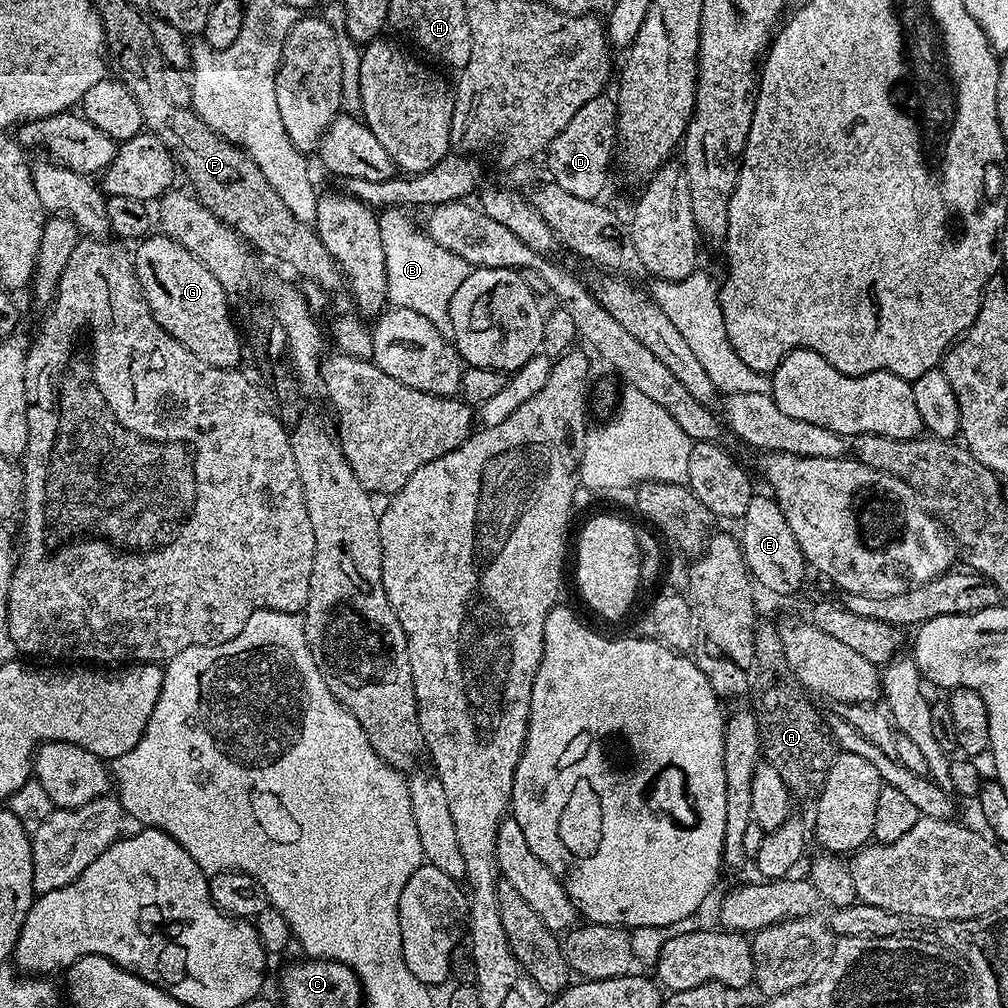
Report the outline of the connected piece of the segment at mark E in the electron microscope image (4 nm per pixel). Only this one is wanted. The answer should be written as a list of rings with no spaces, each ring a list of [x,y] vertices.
[[[768,494],[765,496],[753,495],[750,506],[746,506],[746,514],[742,518],[743,524],[744,529],[738,532],[738,539],[753,581],[759,587],[761,584],[766,591],[773,592],[776,596],[794,595],[804,580],[806,561],[794,538],[794,530],[790,530],[775,499]]]

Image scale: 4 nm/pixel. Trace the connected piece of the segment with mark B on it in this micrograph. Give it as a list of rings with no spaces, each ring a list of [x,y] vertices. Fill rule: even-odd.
[[[403,207],[385,208],[379,213],[382,250],[386,254],[387,303],[422,314],[444,336],[451,337],[450,302],[454,290],[466,282],[470,266],[449,248],[434,243],[427,234],[412,225]]]

